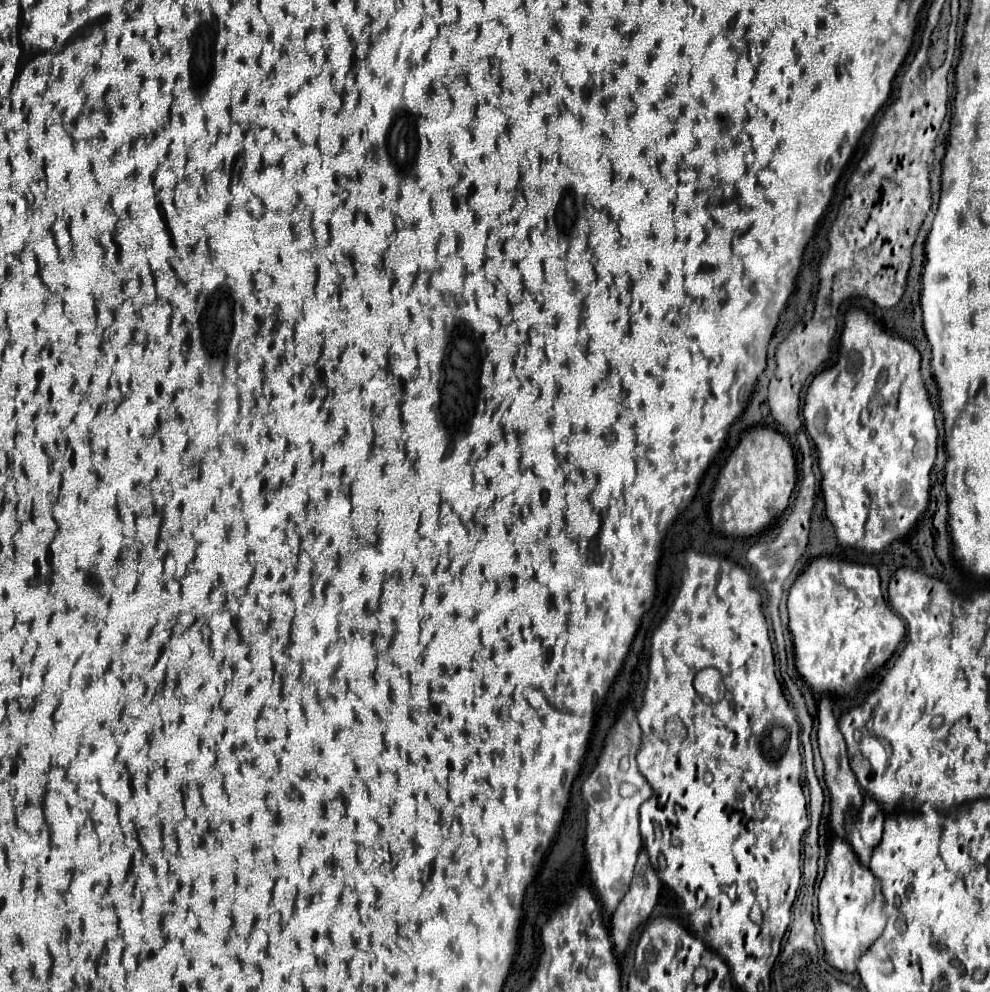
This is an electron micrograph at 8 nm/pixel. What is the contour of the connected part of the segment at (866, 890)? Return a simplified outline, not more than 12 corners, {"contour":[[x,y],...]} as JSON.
{"contour":[[837,837],[817,895],[825,959],[853,973],[885,929],[871,869]]}

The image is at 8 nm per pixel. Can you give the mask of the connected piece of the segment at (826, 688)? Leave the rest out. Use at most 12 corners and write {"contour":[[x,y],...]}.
{"contour":[[817,557],[789,589],[795,667],[855,695],[905,633],[877,569]]}

